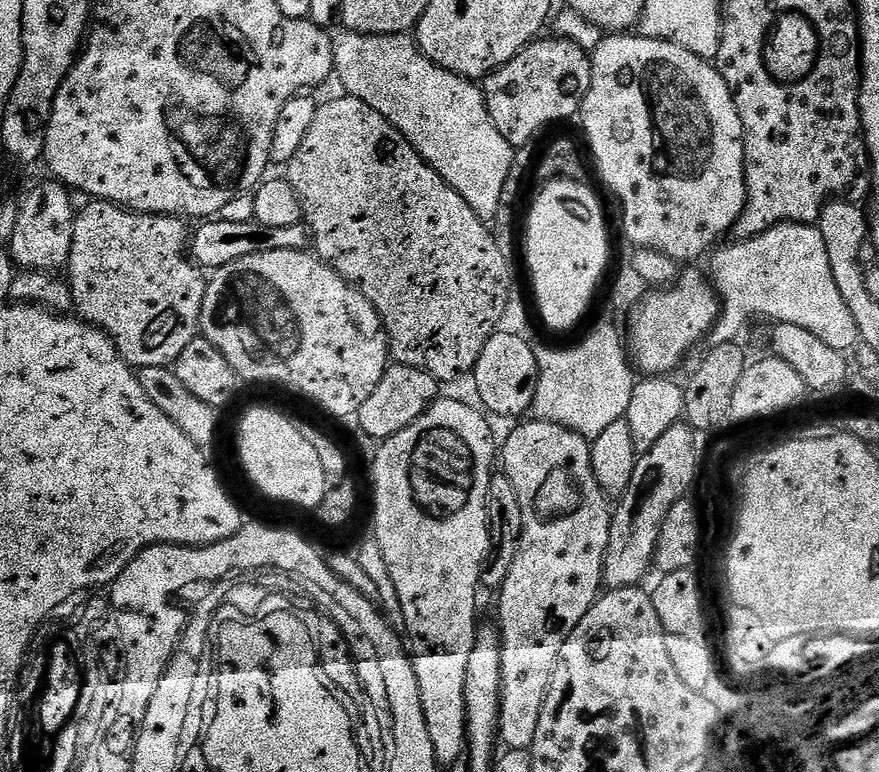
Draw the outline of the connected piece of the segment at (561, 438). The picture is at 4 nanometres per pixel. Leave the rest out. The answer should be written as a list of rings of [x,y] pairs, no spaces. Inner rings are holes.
[[[535,418],[517,424],[520,425],[502,440],[502,472],[510,482],[514,482],[518,502],[522,502],[522,538],[514,566],[506,582],[498,589],[498,631],[502,650],[499,739],[505,749],[527,752],[538,734],[542,706],[546,702],[550,682],[554,682],[554,670],[558,670],[562,646],[566,646],[570,630],[582,622],[586,610],[590,610],[596,597],[601,595],[614,508],[611,503],[608,505],[609,493],[604,492],[598,478],[594,478],[589,437],[566,426]]]

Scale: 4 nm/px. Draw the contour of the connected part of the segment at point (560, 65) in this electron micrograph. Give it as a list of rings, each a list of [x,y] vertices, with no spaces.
[[[537,38],[525,46],[510,62],[506,62],[496,71],[485,76],[482,81],[484,101],[488,107],[494,126],[512,144],[513,149],[523,149],[547,124],[556,124],[559,120],[568,120],[571,116],[579,117],[584,107],[584,99],[590,90],[592,77],[592,57],[583,52],[578,45],[569,40]]]

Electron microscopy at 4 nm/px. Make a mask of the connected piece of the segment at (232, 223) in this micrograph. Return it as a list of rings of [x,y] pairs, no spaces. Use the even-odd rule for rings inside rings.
[[[212,218],[190,236],[190,256],[201,269],[215,270],[238,258],[250,258],[250,254],[262,254],[270,250],[298,250],[307,252],[310,248],[310,233],[307,224],[301,222],[294,226],[262,226],[255,219],[224,220]]]

